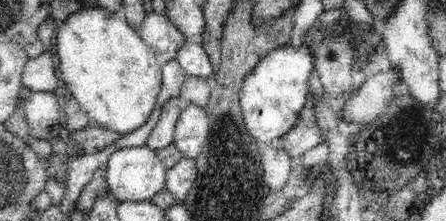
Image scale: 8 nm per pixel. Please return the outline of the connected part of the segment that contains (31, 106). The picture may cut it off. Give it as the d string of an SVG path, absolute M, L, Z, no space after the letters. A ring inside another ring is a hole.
M34 92L21 100L29 130L33 137L50 141L60 134L64 127L60 124L60 104L55 93Z

